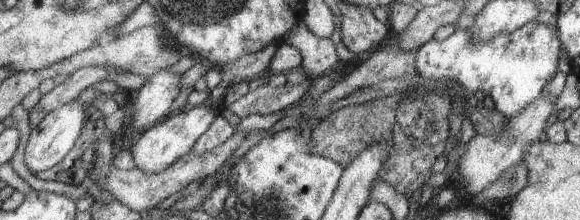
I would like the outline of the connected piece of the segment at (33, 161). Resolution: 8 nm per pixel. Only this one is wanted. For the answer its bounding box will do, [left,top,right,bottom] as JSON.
[25,99,87,172]

